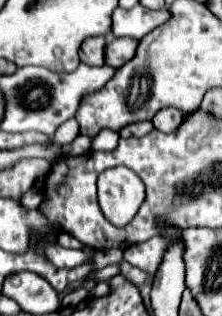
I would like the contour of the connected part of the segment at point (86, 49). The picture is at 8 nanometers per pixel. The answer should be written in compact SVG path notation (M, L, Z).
M90 36L82 42L80 46L80 62L88 66L102 66L104 64L104 46L106 38L104 36Z

